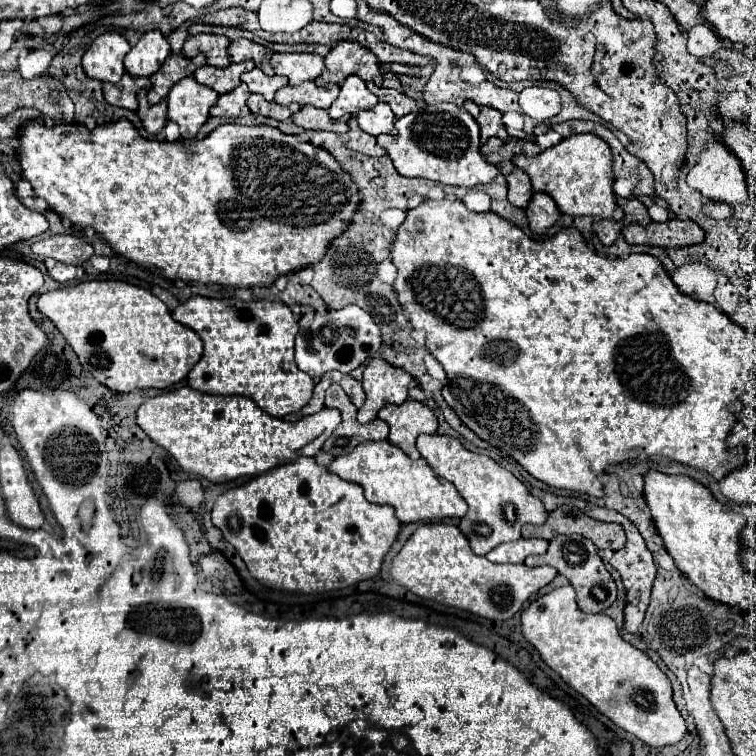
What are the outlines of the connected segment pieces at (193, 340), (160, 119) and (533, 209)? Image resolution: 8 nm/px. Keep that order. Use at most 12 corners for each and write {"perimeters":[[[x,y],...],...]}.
{"perimeters":[[[125,281],[39,295],[83,369],[117,393],[171,387],[203,355]],[[139,91],[137,115],[149,133],[157,135],[167,121],[165,99],[151,105]],[[533,193],[525,215],[535,233],[559,219],[559,209],[545,193]]]}

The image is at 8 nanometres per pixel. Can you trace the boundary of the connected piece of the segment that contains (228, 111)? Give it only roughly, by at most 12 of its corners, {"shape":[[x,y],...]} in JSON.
{"shape":[[245,83],[219,95],[211,115],[237,117],[247,113]]}

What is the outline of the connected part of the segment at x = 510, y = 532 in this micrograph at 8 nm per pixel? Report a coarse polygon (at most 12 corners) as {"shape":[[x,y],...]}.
{"shape":[[449,435],[417,449],[469,511],[459,529],[475,555],[547,519],[499,463]]}

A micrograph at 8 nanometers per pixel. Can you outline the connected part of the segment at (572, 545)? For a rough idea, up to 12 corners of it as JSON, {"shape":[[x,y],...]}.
{"shape":[[557,535],[529,567],[551,565],[575,587],[585,613],[617,597],[597,547],[581,535]]}

